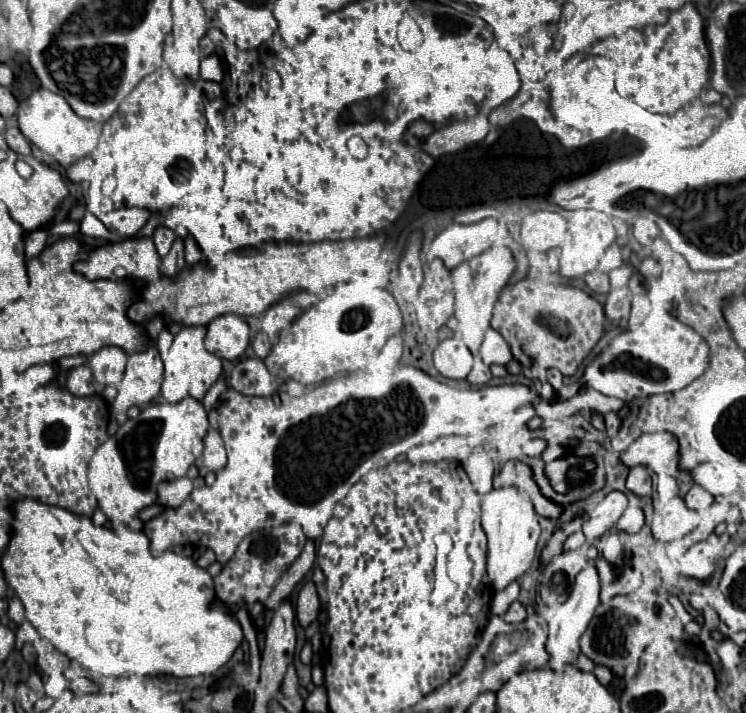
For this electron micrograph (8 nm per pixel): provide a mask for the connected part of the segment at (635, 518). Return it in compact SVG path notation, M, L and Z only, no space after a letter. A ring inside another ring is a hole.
M628 507L626 513L620 517L620 521L616 523L618 531L626 533L636 533L640 531L642 525L644 525L644 511L640 507Z

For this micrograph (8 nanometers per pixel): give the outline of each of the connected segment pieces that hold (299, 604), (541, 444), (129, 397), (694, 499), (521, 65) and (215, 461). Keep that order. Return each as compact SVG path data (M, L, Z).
M306 581L296 601L296 619L300 627L302 629L310 627L318 619L318 611L320 611L320 599L318 599L316 587L312 581Z
M536 437L536 439L532 439L532 441L526 443L526 455L528 457L540 457L546 451L546 447L548 447L548 443L544 439Z
M150 341L144 351L132 353L126 365L124 379L118 385L116 403L124 409L130 405L146 405L160 393L160 383L164 379L164 363L156 349L156 343Z
M696 483L692 485L692 489L684 495L684 501L690 509L696 509L696 511L702 511L706 507L710 507L714 503L714 497L708 495L708 491L704 491L702 487L696 487Z
M516 61L518 73L522 79L540 79L544 75L544 67L538 67L538 61Z
M210 429L204 437L204 449L202 452L205 466L210 472L217 473L226 465L226 449L220 433L216 429Z

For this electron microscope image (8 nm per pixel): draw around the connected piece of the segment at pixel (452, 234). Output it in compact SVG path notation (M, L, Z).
M482 219L472 225L450 223L438 233L426 251L426 261L440 257L448 269L454 269L462 261L484 253L492 247L492 237L496 233L496 219Z

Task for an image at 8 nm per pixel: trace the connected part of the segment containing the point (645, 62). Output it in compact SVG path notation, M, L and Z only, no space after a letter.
M694 5L672 11L664 25L630 29L618 39L616 89L620 95L640 95L648 113L674 113L684 103L686 87L706 87L710 81L710 51L704 37L704 19Z

